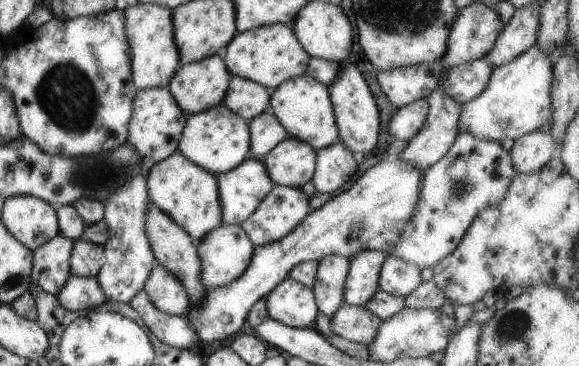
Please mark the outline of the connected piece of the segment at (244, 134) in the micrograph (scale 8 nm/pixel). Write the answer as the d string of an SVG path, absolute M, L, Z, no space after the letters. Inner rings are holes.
M223 103L191 114L183 125L177 152L197 167L217 177L234 169L248 158L250 134L248 123L232 113Z

